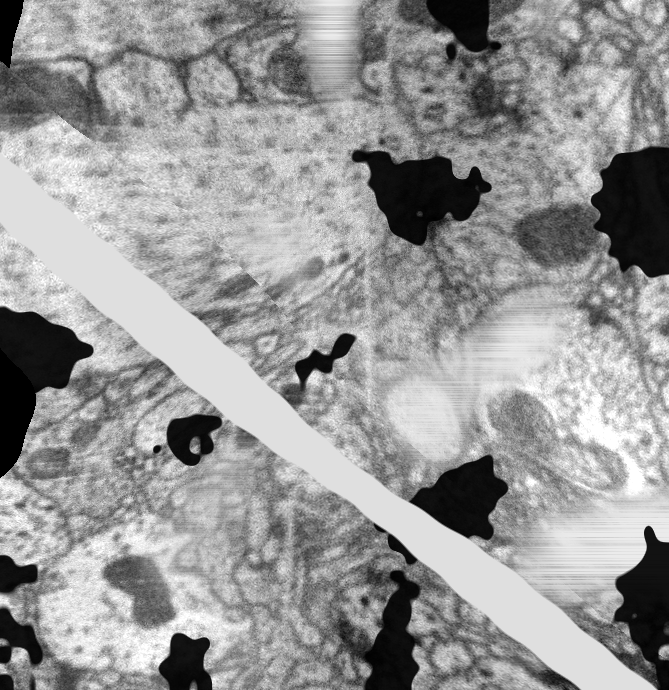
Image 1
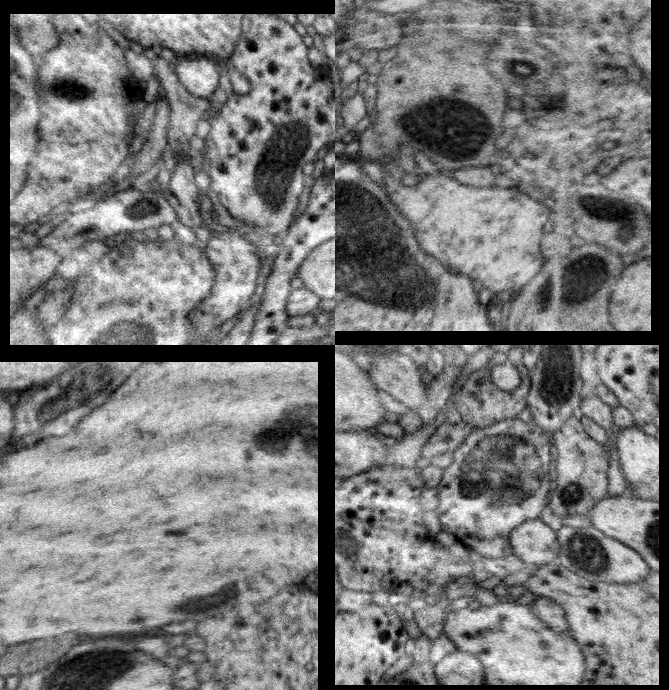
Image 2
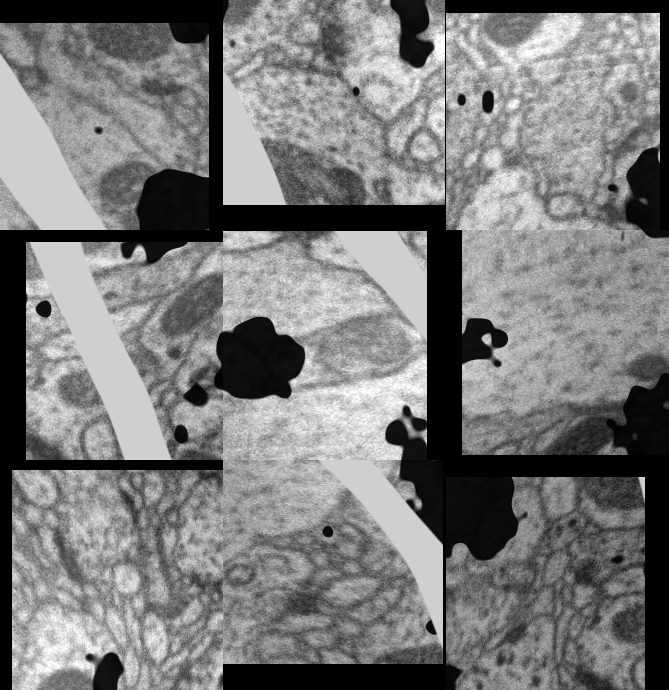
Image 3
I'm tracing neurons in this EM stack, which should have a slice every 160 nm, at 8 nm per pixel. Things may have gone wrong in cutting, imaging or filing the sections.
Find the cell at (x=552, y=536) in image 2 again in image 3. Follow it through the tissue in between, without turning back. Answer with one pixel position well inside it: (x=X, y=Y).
(x=99, y=445)

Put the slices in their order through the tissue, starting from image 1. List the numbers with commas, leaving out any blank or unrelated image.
1, 3, 2

